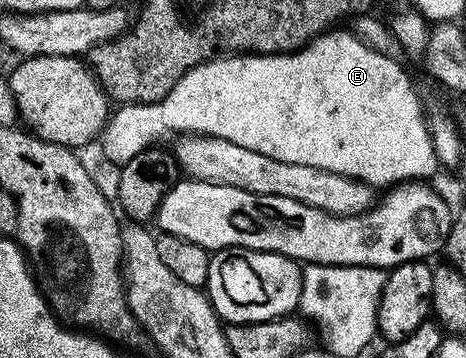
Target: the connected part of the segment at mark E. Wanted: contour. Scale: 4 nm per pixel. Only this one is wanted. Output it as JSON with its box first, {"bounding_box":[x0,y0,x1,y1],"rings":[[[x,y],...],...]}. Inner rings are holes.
{"bounding_box":[101,29,441,189],"rings":[[[333,29],[324,35],[319,35],[318,38],[314,39],[313,42],[307,44],[304,47],[300,47],[298,51],[283,52],[281,54],[275,55],[252,55],[250,53],[236,53],[234,55],[218,56],[214,59],[209,59],[207,60],[207,62],[202,63],[201,65],[197,65],[193,69],[189,69],[189,73],[185,73],[185,77],[181,77],[181,81],[177,81],[177,85],[173,85],[171,92],[168,93],[167,96],[164,97],[161,101],[157,101],[156,103],[133,103],[130,105],[120,106],[118,108],[119,112],[117,112],[116,115],[114,112],[114,114],[112,114],[110,118],[108,118],[106,127],[103,128],[101,144],[103,143],[104,157],[107,158],[109,162],[115,163],[114,165],[122,165],[128,163],[129,161],[133,161],[133,157],[137,157],[137,153],[141,153],[143,151],[143,148],[152,146],[152,144],[154,144],[156,140],[158,140],[155,139],[158,137],[158,135],[163,135],[166,133],[166,131],[183,131],[179,133],[186,133],[191,137],[207,136],[212,139],[224,139],[225,141],[233,141],[234,143],[241,145],[245,149],[253,149],[257,153],[265,153],[265,157],[273,157],[277,161],[289,161],[290,163],[296,163],[297,165],[313,165],[317,169],[325,169],[326,171],[332,171],[333,173],[341,173],[345,177],[353,177],[354,179],[359,179],[361,182],[370,183],[379,189],[387,189],[392,185],[398,185],[408,181],[430,180],[432,178],[430,175],[433,174],[435,170],[440,170],[441,164],[439,158],[437,157],[437,153],[433,149],[433,141],[431,140],[429,129],[427,128],[425,111],[423,115],[419,97],[415,91],[415,87],[408,73],[403,69],[401,65],[402,62],[399,59],[393,59],[383,53],[377,53],[377,51],[373,50],[372,47],[366,46],[363,43],[362,39],[360,39],[358,36],[355,36],[352,32],[348,31],[348,33],[343,33],[339,30],[341,29]]]}

